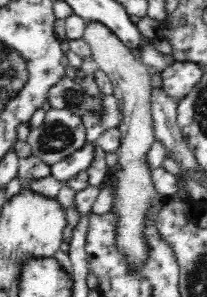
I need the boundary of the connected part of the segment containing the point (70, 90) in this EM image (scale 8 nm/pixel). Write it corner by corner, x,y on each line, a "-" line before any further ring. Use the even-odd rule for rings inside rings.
64,75
62,80
49,89
47,100
51,106
55,108
67,108
71,112
84,117
85,115
93,115
100,117
101,114
108,110
104,108
104,98
106,95
91,95
83,89
83,84
76,84
73,78

